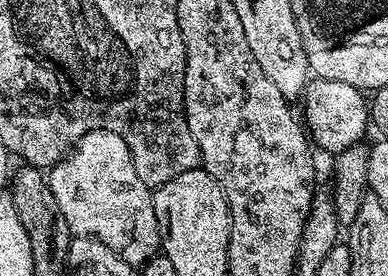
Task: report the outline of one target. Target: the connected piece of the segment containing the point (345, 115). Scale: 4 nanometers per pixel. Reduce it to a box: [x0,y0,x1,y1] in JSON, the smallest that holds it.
[303,77,371,155]

